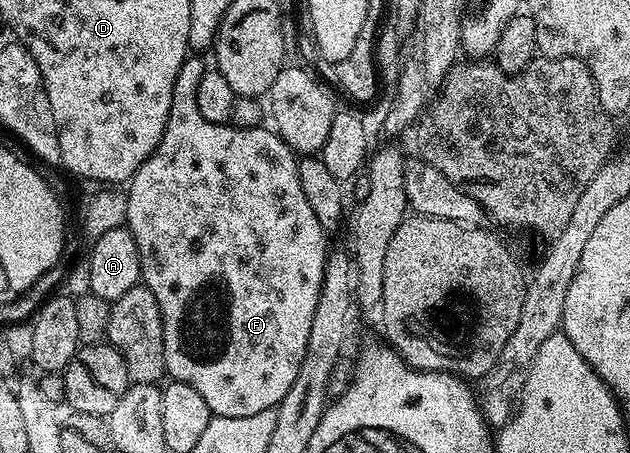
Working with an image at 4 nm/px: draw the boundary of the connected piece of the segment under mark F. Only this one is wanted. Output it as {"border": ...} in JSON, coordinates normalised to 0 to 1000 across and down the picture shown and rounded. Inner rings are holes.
{"border":[[[302,124],[284,148],[284,166],[278,166],[278,192],[271,201],[271,245],[265,254],[259,307],[252,307],[243,340],[202,402],[198,497],[214,528],[214,545],[221,545],[224,620],[240,642],[240,651],[246,651],[246,669],[252,669],[252,695],[259,704],[259,792],[263,826],[276,841],[289,841],[310,854],[310,863],[322,872],[329,898],[341,921],[411,916],[411,907],[438,905],[449,872],[462,863],[468,828],[475,828],[475,801],[481,801],[481,784],[487,775],[487,737],[494,733],[494,702],[500,695],[500,669],[506,664],[506,634],[513,625],[519,510],[506,492],[500,466],[494,466],[487,430],[481,430],[471,375],[473,349],[448,302],[441,302],[427,280],[371,285],[363,272],[329,272],[329,263],[316,254],[310,201],[316,192],[316,174],[329,157],[329,143],[313,126],[317,124]]]}

